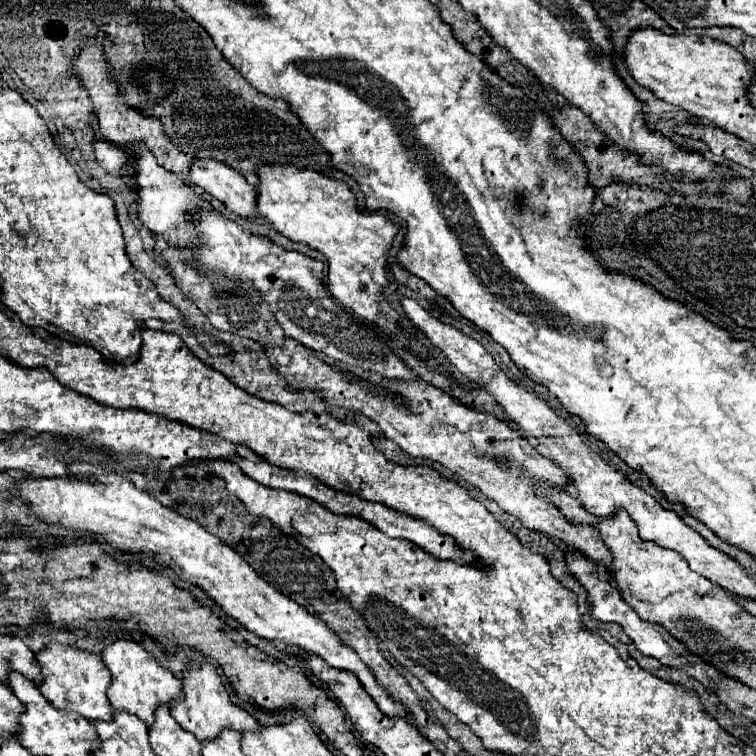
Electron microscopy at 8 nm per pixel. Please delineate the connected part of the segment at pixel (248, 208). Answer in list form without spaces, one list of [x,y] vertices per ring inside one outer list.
[[[194,161],[188,171],[190,183],[198,185],[210,197],[222,201],[230,211],[244,217],[256,217],[256,191],[238,171],[224,161]]]

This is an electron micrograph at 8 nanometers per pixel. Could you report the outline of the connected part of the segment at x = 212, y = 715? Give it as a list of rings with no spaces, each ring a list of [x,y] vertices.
[[[206,663],[206,665],[188,665],[182,673],[182,693],[184,699],[176,699],[170,705],[170,713],[172,717],[180,723],[182,729],[194,733],[198,737],[198,741],[206,741],[212,739],[220,733],[220,729],[228,727],[228,729],[236,729],[236,731],[248,731],[248,729],[258,729],[258,721],[246,713],[242,707],[234,705],[230,701],[230,695],[218,675],[218,671]]]

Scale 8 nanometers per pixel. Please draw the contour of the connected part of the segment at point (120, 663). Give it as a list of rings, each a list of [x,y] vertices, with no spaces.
[[[116,639],[100,651],[100,659],[106,663],[112,675],[112,681],[108,687],[108,699],[114,711],[124,709],[132,715],[138,715],[148,725],[152,725],[156,705],[170,703],[172,699],[180,697],[180,679],[174,677],[172,671],[164,669],[156,661],[156,657],[144,649],[142,641]]]

